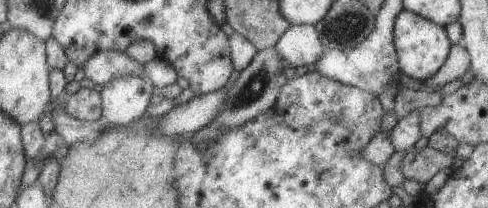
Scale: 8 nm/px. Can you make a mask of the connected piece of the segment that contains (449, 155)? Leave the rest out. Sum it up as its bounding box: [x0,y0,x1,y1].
[402,146,455,184]

